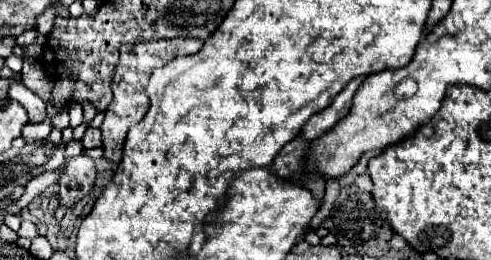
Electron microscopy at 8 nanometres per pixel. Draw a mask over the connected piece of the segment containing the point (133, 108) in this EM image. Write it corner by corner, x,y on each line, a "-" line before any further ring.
163,39
163,41
149,41
149,43
139,43
139,45
121,45
121,57
115,67
115,75
111,81
113,89
113,101
105,111
105,121
101,123
101,133
103,133
103,149
105,149
105,159
119,163
121,153
123,153
123,141
125,135
131,127
131,123
139,123
149,105
149,97
145,93
149,75
155,67
163,67
171,59
179,55
193,55
203,47
203,41
199,39

